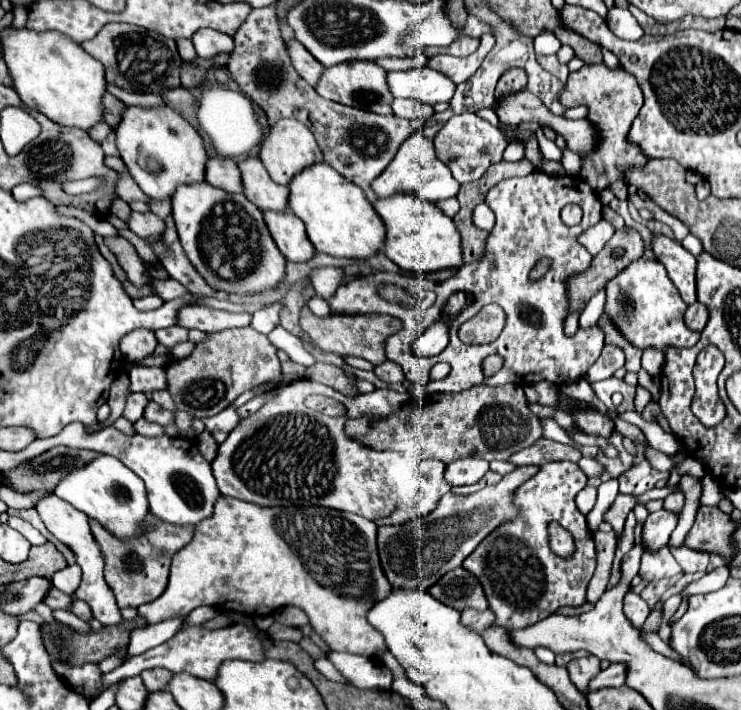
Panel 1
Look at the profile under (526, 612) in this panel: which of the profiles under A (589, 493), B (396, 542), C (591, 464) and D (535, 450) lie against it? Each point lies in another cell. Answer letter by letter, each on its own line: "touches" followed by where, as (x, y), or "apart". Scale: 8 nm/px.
A: touches (576, 504)
B: touches (505, 522)
C: touches (582, 470)
D: touches (559, 460)

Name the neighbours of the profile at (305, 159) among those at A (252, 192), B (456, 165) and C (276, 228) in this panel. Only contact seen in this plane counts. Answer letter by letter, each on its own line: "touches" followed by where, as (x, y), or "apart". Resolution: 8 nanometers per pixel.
A: touches (269, 174)
B: apart
C: apart

